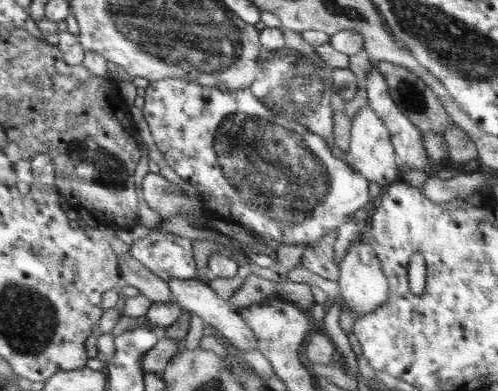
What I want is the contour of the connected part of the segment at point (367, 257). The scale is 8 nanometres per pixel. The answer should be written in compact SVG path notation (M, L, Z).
M356 241L351 244L342 261L338 264L340 275L337 280L343 300L347 303L350 318L364 316L387 302L390 288L387 277L381 270L380 260L368 242Z

